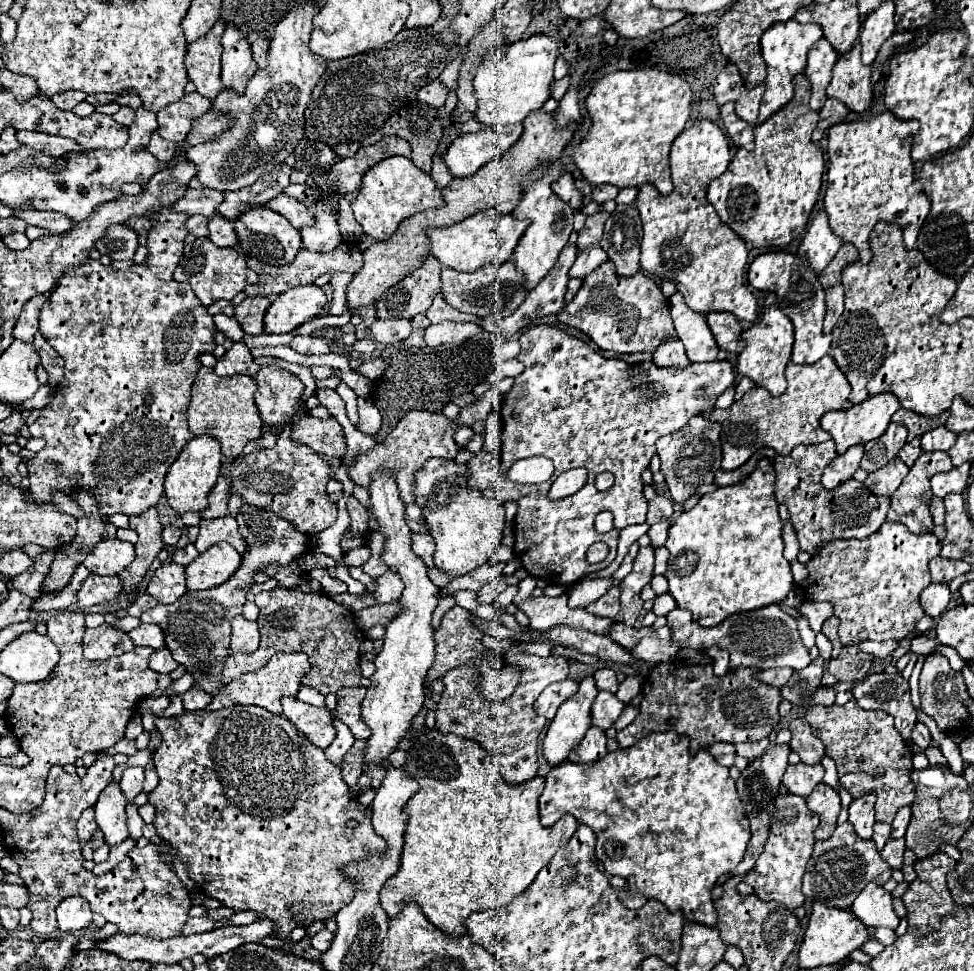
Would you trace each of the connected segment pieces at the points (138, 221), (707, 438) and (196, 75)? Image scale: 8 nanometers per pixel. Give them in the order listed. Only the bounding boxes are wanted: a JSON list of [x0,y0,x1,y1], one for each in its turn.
[[126,217,154,237],[656,415,722,503],[184,19,226,99]]

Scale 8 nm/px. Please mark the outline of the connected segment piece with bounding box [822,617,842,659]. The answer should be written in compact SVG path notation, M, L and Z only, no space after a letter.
M830 617L824 627L822 627L822 633L830 639L832 643L832 659L836 659L840 655L840 649L842 649L842 643L838 639L838 619L836 617Z

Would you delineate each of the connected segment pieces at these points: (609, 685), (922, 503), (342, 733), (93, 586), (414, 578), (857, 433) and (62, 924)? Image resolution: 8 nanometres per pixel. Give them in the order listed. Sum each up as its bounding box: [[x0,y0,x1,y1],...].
[[594,667,618,693],[888,451,954,533],[324,711,354,763],[76,573,122,609],[362,469,442,767],[820,393,898,453],[58,897,92,931]]

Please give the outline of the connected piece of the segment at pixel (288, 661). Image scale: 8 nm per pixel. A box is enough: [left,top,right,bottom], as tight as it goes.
[206,653,310,715]

